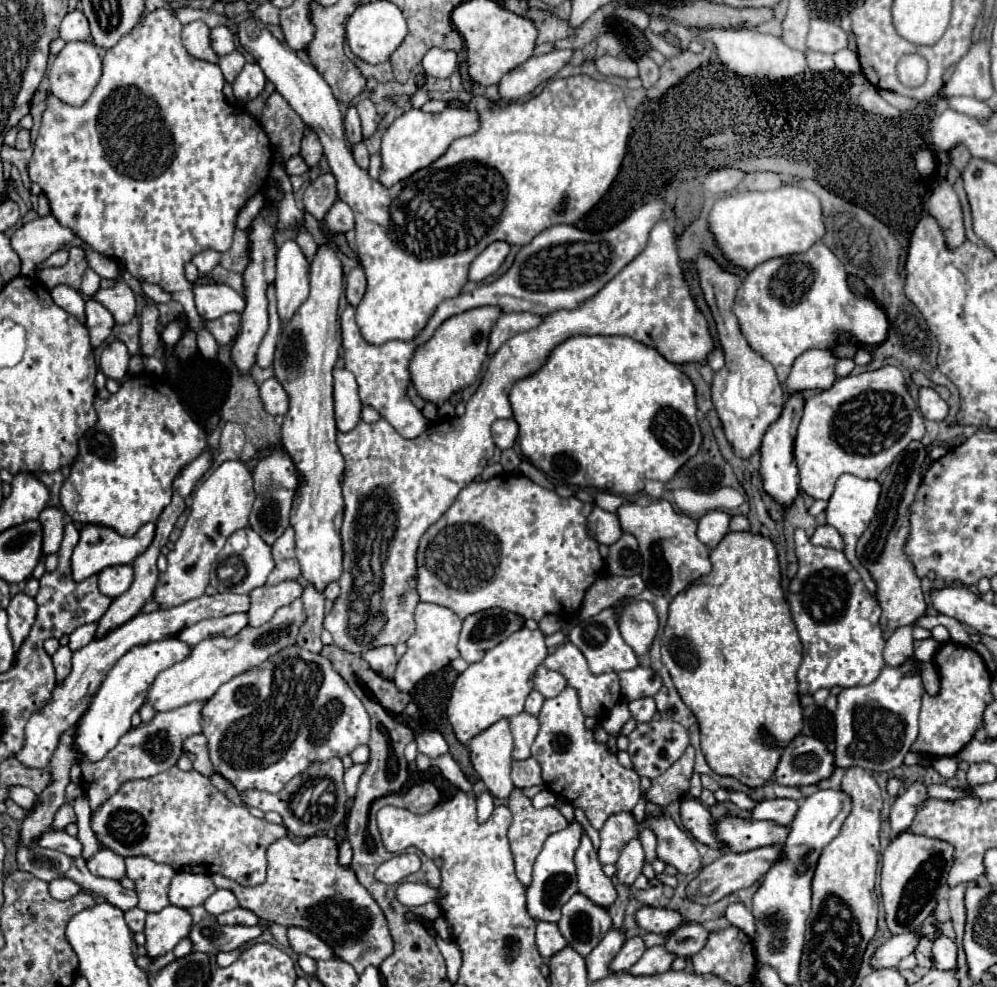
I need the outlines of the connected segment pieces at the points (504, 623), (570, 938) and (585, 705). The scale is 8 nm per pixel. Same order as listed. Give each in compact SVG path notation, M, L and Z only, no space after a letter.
M489 608L471 614L463 620L463 630L459 636L459 654L469 664L479 662L487 650L495 648L507 636L523 628L525 618L503 608Z
M579 892L573 894L573 898L563 906L559 930L567 944L583 958L601 942L603 934L607 934L609 928L611 916L607 908L591 902Z
M565 642L565 644L557 646L557 648L545 658L543 666L549 668L549 670L555 670L555 672L559 672L559 674L563 674L565 680L567 680L567 684L577 690L577 694L579 694L579 708L581 708L581 712L583 712L585 716L591 716L591 718L595 718L595 720L603 720L603 718L609 714L609 710L611 710L615 704L621 702L621 690L619 690L619 678L617 678L617 674L615 674L615 672L611 672L611 674L599 674L599 676L591 674L585 656L583 656L581 650L579 650L575 644L571 644L571 642Z

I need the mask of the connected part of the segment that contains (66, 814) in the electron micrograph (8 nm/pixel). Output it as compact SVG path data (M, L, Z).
M63 804L55 816L53 816L53 822L51 822L51 828L53 830L65 830L71 822L77 822L77 816L73 812L73 806L71 804Z

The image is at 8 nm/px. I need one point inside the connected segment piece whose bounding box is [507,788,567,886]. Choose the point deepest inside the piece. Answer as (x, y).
(530, 828)

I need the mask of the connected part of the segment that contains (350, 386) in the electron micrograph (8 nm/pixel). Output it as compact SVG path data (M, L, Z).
M345 368L333 370L333 400L335 400L335 420L339 432L349 432L361 420L361 400L357 394L355 376Z

